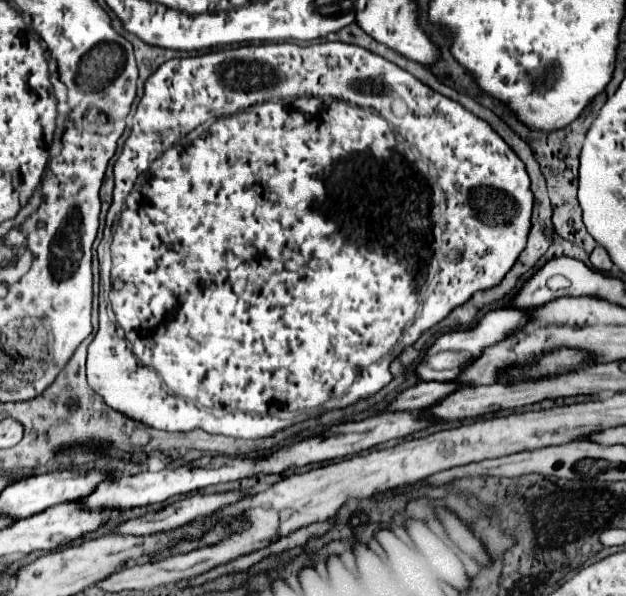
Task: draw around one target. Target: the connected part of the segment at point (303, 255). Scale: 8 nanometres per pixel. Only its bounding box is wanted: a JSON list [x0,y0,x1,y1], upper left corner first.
[87,43,533,439]

